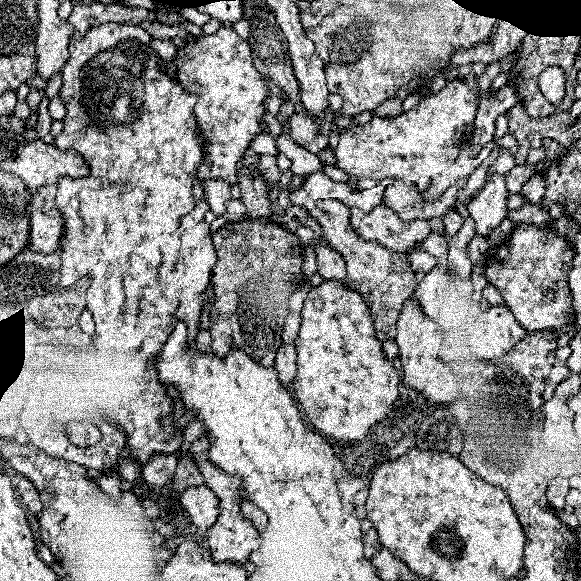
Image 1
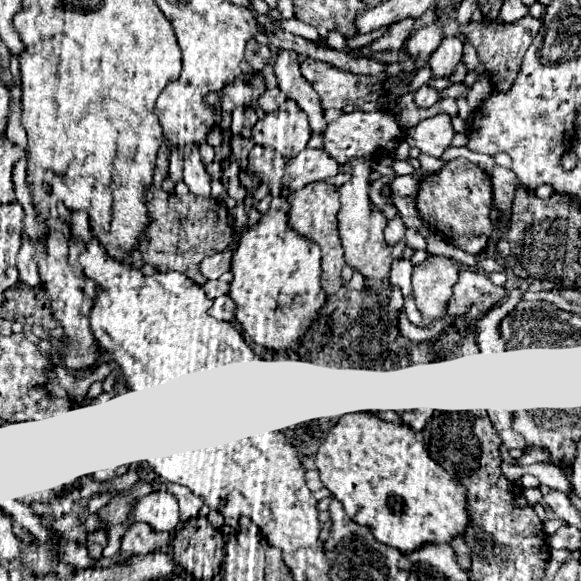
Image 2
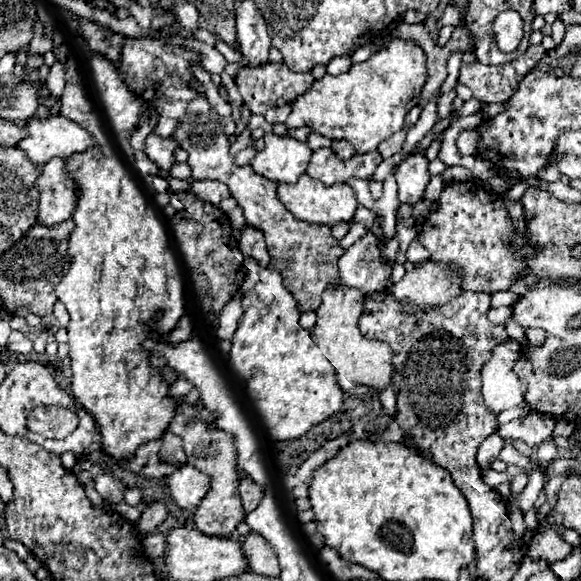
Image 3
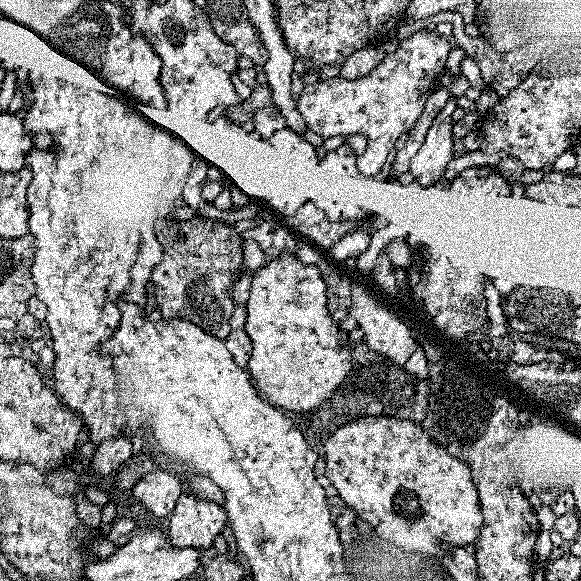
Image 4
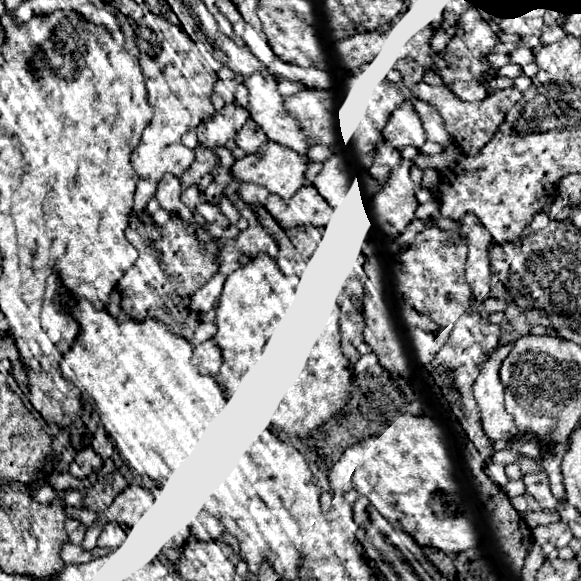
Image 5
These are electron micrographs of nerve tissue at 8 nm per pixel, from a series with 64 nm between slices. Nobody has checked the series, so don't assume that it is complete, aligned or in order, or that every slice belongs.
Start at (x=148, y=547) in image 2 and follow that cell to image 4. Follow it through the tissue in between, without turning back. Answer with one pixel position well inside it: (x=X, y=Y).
(x=124, y=526)

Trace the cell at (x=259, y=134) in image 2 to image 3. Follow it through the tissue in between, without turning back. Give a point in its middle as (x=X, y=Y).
(x=284, y=158)

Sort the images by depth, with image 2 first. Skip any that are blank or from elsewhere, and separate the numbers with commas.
2, 5, 4, 1, 3

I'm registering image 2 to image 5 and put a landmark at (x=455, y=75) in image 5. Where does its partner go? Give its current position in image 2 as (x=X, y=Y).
(x=489, y=8)

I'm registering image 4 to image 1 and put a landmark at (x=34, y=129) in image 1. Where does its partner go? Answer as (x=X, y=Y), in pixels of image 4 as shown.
(x=8, y=108)

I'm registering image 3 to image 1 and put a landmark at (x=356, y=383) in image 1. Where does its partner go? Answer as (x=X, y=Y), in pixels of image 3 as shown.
(x=290, y=377)

